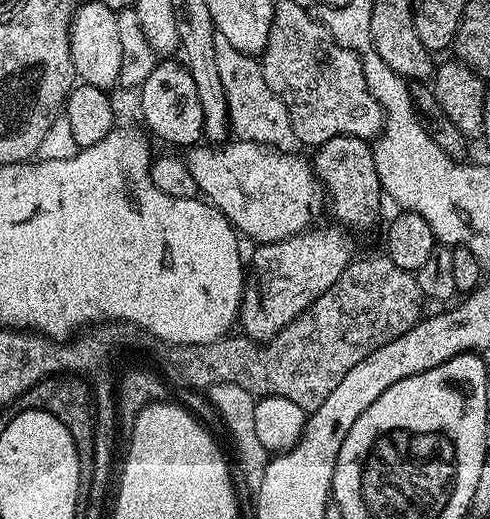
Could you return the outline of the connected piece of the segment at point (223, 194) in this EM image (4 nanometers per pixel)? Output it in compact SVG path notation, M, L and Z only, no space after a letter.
M236 138L220 146L201 147L190 147L186 151L189 153L184 153L183 156L185 164L191 170L191 176L195 178L198 193L213 207L218 208L242 237L250 236L257 244L270 244L300 236L312 225L309 223L313 220L313 203L317 200L319 181L308 159L300 160L293 156L297 154Z

